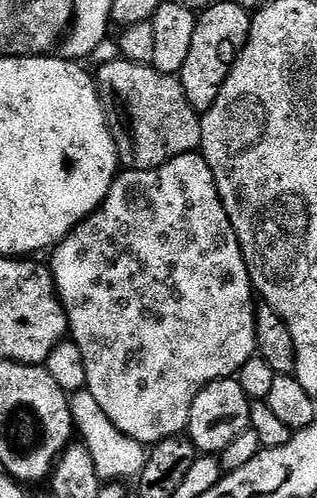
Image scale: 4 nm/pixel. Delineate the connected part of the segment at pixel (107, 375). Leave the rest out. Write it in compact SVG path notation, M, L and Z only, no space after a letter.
M201 153L181 155L156 169L147 171L123 170L110 187L108 197L91 215L68 237L64 237L57 247L53 248L48 260L51 275L54 276L54 287L58 291L58 299L66 311L66 320L70 326L68 335L73 343L80 347L84 357L84 368L87 370L85 390L96 397L96 405L108 413L108 421L120 429L128 437L143 445L155 445L164 439L181 436L188 425L188 417L192 409L192 401L206 388L207 383L217 379L229 379L237 376L238 370L256 354L256 292L250 282L250 274L240 249L240 241L236 237L236 229L232 229L232 221L222 204L220 193L216 189L216 181L212 177L212 169Z

